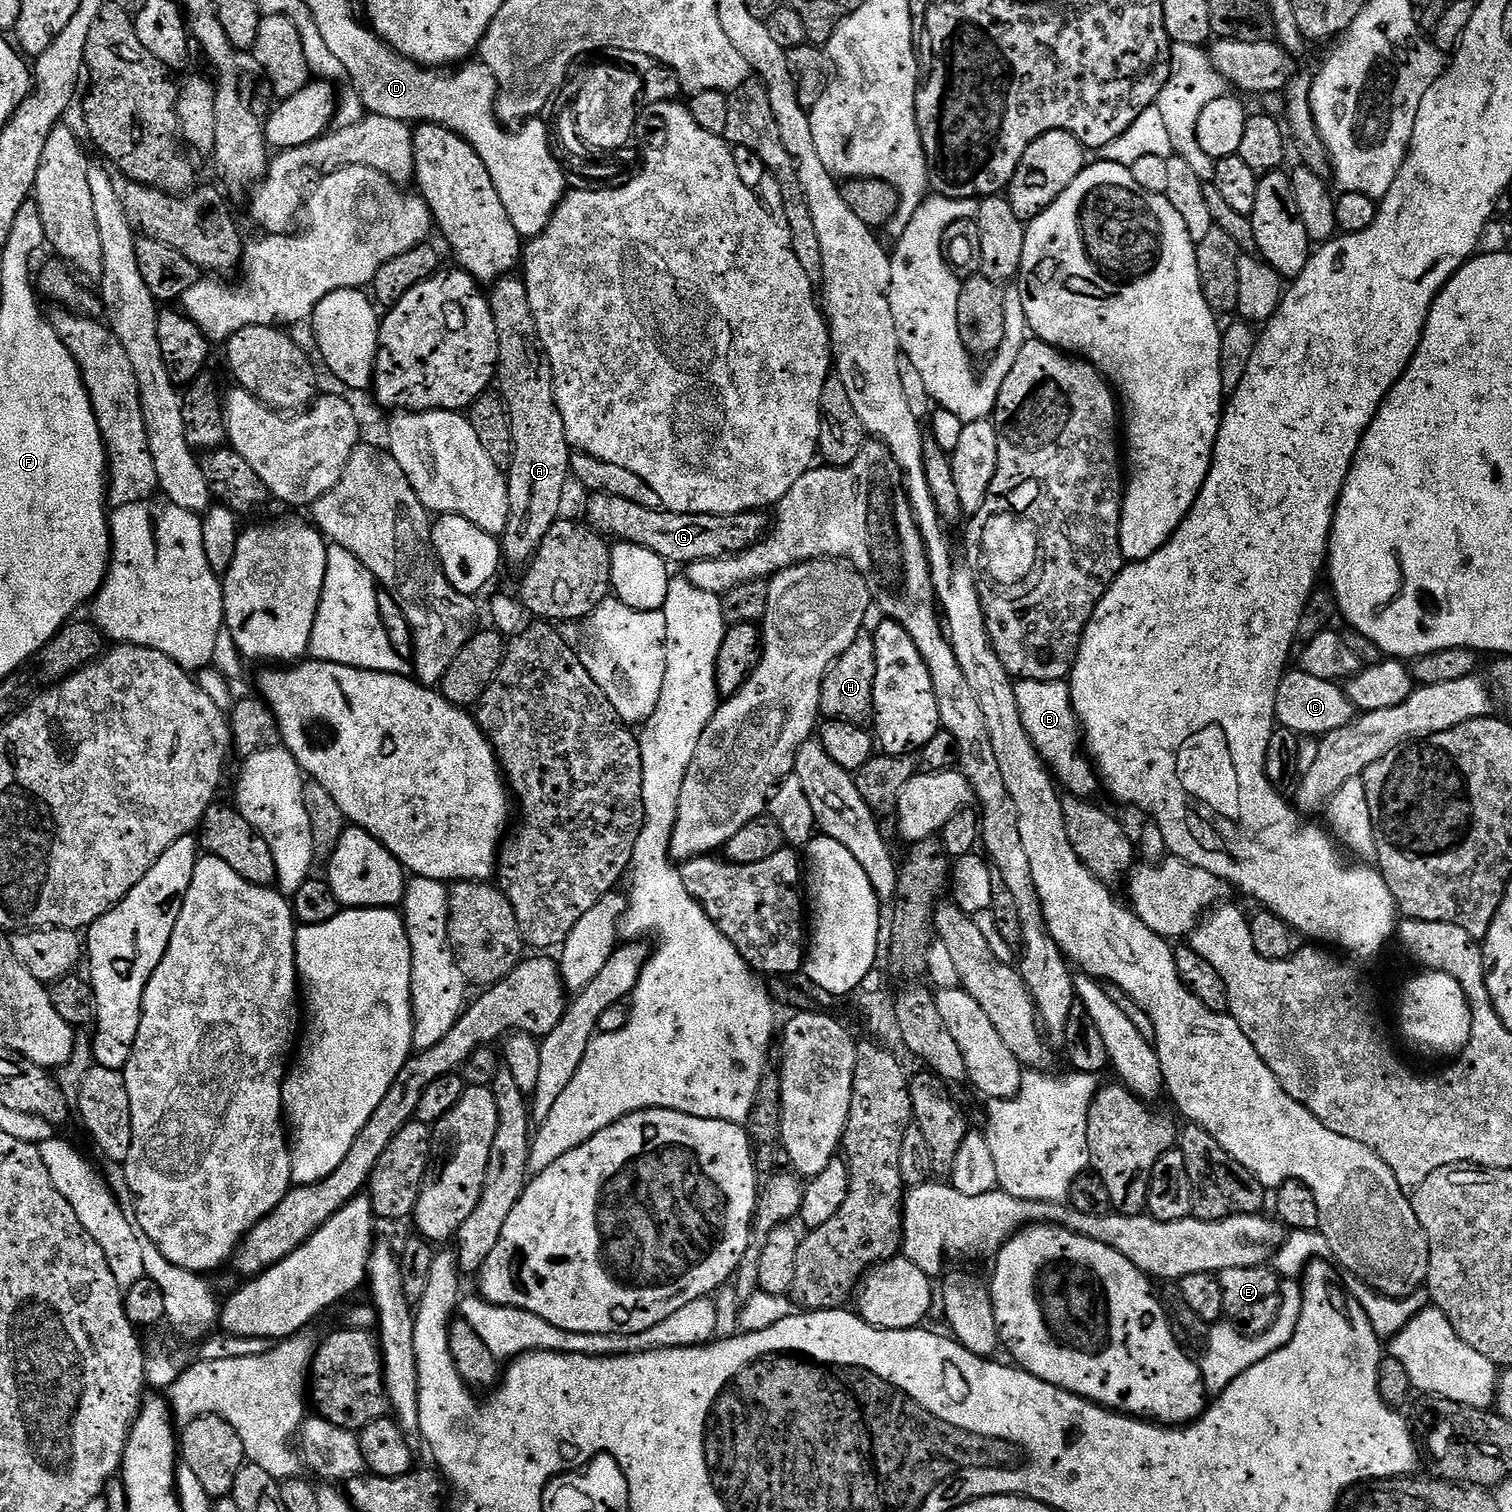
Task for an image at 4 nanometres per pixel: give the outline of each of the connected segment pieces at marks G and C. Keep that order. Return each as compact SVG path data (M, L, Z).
M598 492L589 495L587 499L586 523L589 528L593 528L605 538L615 538L626 544L642 546L658 554L658 558L662 558L672 566L675 564L687 566L699 560L737 556L747 548L753 548L770 532L770 516L764 510L739 512L729 516L682 514L669 512L660 506L647 508L638 502L630 502L630 498L618 498L609 492Z
M1299 670L1285 671L1276 691L1277 725L1294 730L1301 738L1323 738L1349 724L1357 712L1358 709L1348 701L1347 691L1339 683L1314 678L1314 674L1306 674Z

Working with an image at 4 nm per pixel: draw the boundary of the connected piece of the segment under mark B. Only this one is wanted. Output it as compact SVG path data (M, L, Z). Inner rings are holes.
M1016 680L1018 712L1022 714L1022 724L1030 742L1044 759L1048 771L1058 781L1061 789L1081 798L1092 798L1096 791L1101 791L1102 781L1089 757L1082 754L1082 729L1080 720L1072 705L1071 687L1063 680L1038 682L1037 680Z

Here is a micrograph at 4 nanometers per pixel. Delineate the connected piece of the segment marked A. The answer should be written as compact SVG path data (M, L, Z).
M513 274L503 276L491 287L488 304L494 314L494 326L498 330L498 354L500 362L496 365L499 395L502 397L508 414L512 417L512 465L506 470L508 493L510 494L510 514L506 522L506 530L502 537L502 560L505 565L523 569L534 558L538 546L542 546L542 538L550 534L550 526L561 519L560 507L564 504L564 487L570 484L573 449L566 438L566 426L562 422L562 414L556 405L552 367L548 361L546 350L538 338L536 319L530 310L530 294L526 290L523 279Z

